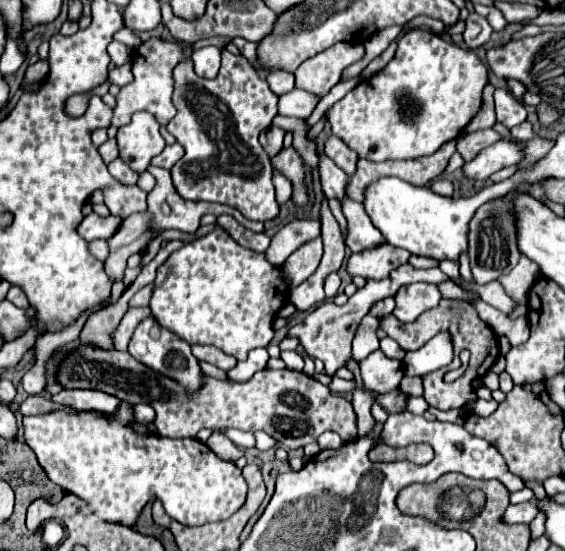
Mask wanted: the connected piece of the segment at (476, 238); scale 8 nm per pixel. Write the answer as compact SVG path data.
M529 184L517 186L505 196L499 196L483 206L477 208L471 226L469 226L469 258L471 258L471 272L475 282L491 282L501 274L509 274L513 266L519 262L521 252L517 246L517 216L513 212L513 202L519 194L529 194Z

